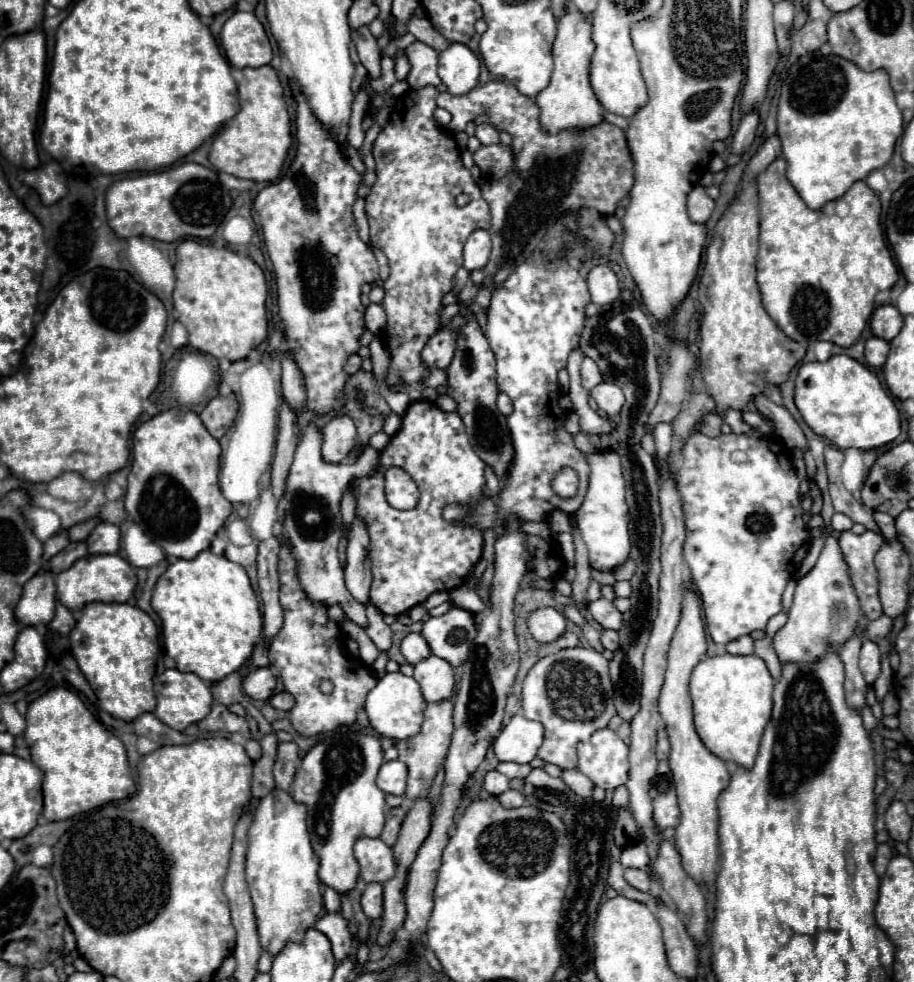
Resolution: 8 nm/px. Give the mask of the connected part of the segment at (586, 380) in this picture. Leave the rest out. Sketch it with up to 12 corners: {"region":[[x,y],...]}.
{"region":[[591,358],[583,360],[583,386],[591,390],[597,386],[599,368]]}

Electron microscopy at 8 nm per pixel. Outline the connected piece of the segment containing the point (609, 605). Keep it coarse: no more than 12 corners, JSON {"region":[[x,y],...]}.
{"region":[[607,598],[587,606],[589,614],[609,630],[623,626],[623,616]]}

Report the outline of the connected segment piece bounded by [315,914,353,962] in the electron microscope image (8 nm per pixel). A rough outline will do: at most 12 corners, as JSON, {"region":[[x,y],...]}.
{"region":[[325,914],[315,928],[329,938],[335,962],[349,956],[351,934],[341,914]]}

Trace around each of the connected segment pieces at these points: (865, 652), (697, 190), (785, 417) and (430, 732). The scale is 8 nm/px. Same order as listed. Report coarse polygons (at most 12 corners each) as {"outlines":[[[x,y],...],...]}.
{"outlines":[[[875,642],[861,646],[859,668],[867,684],[881,672],[881,650]],[[703,186],[687,196],[689,218],[705,224],[715,208]],[[765,394],[753,396],[757,410],[775,420],[775,436],[787,448],[807,448],[807,440],[781,406]],[[453,698],[425,706],[417,736],[395,742],[409,800],[425,796],[447,756]]]}

